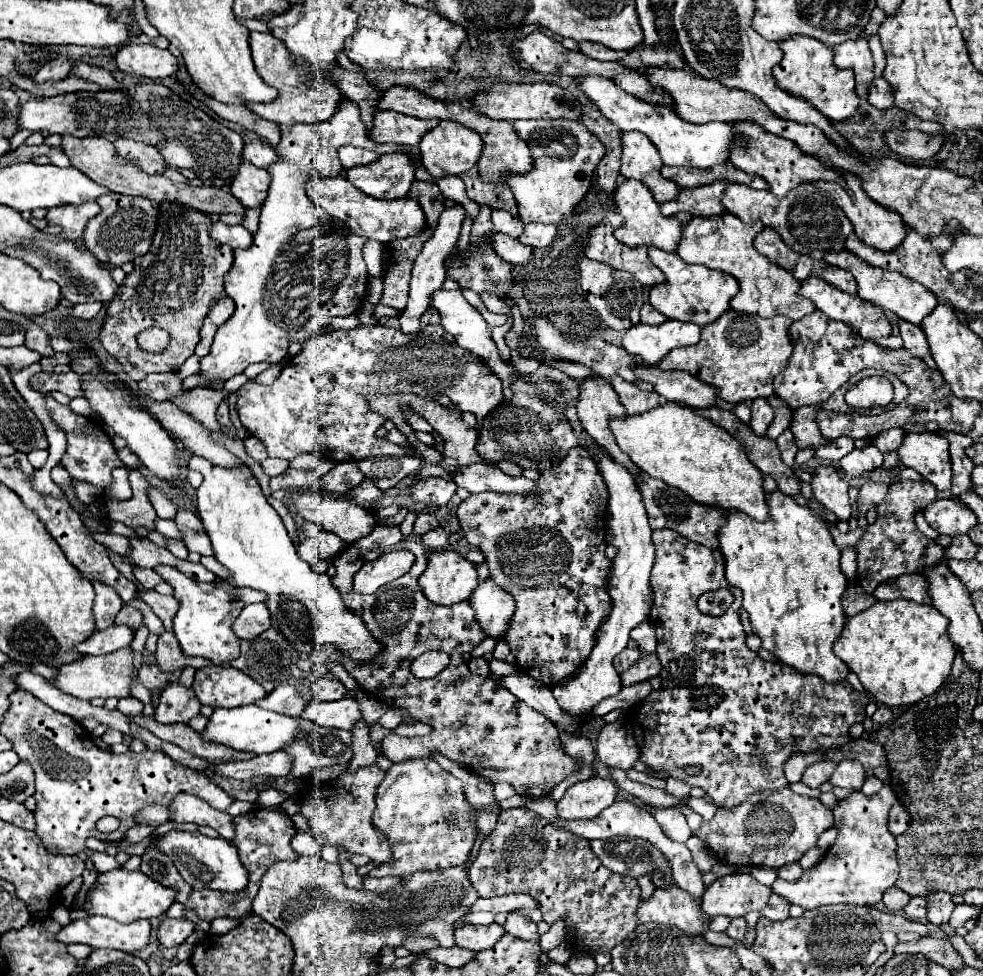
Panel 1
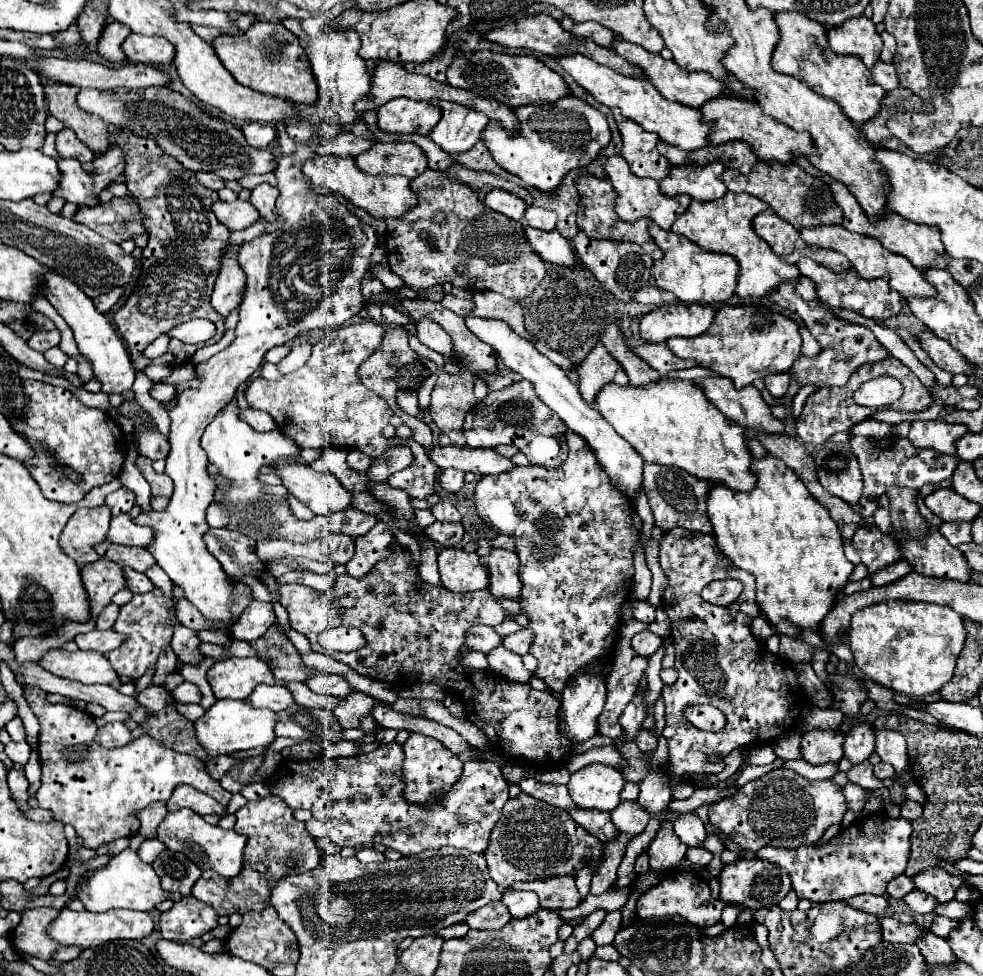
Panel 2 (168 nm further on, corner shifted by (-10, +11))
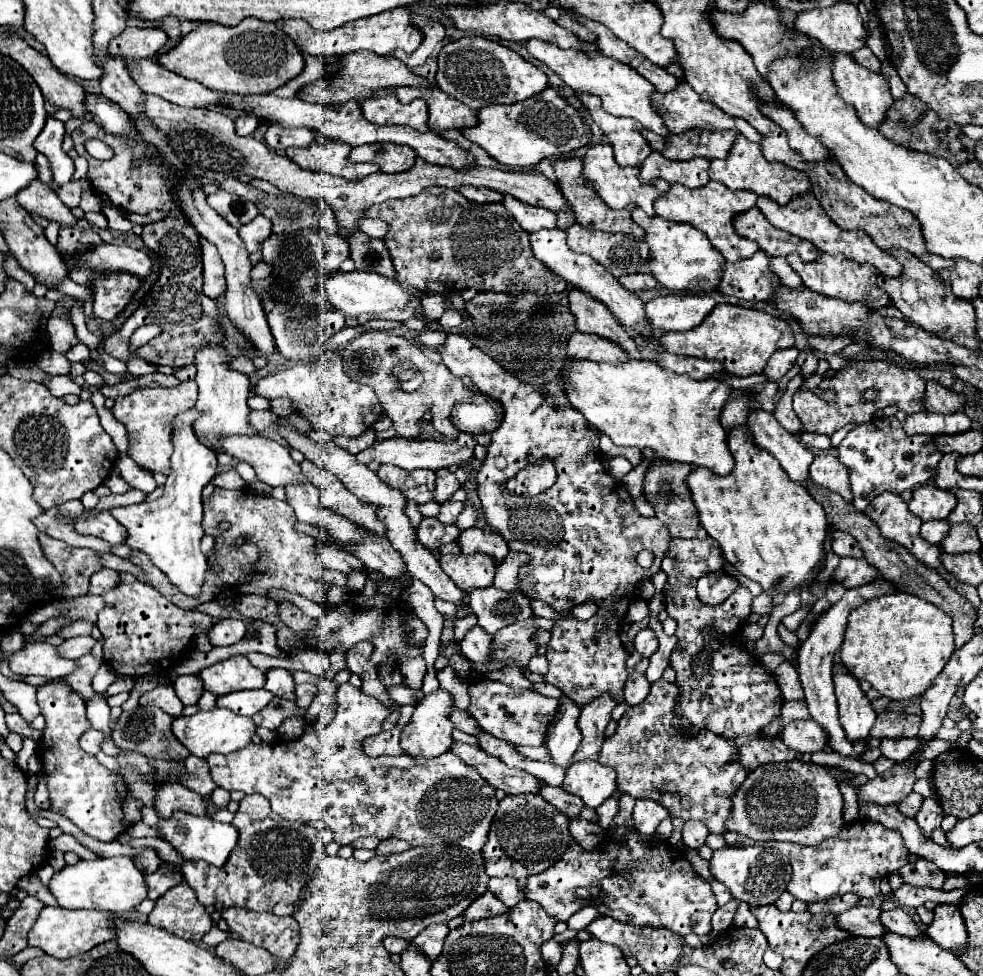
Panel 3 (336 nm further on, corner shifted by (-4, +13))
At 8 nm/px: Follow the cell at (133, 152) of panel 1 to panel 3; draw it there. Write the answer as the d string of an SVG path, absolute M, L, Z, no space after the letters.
M86 175L86 177L78 179L78 181L70 181L70 183L62 185L62 187L58 187L58 195L60 195L64 205L78 205L78 201L80 201L78 195L82 195L88 189L92 189L92 185L90 185L90 177Z

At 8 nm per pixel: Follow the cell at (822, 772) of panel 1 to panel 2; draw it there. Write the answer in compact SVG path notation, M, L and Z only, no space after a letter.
M812 729L802 735L800 741L800 751L802 759L806 759L812 765L822 765L826 761L840 761L844 751L844 735L840 731L822 731L822 729Z

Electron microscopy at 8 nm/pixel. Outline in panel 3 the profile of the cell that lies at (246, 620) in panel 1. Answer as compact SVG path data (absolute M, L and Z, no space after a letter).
M222 619L210 631L212 645L234 645L246 637L250 621L248 619Z

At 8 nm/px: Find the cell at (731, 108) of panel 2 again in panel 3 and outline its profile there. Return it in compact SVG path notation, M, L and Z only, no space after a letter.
M682 81L678 85L676 91L670 91L670 93L654 93L654 107L662 113L670 133L678 135L678 133L684 133L684 131L690 131L690 129L706 129L706 131L724 131L724 129L734 129L738 133L742 133L746 139L750 141L756 141L760 143L762 141L762 135L758 131L754 131L752 125L748 125L746 121L738 119L738 117L730 117L726 115L722 109L718 109L714 103L710 101L702 101L700 95L686 83Z

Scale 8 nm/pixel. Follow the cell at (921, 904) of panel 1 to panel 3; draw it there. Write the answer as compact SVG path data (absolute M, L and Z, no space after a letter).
M902 885L900 889L894 891L894 897L900 905L904 907L918 907L924 905L926 901L934 903L958 903L962 899L962 891L934 891L934 889L922 889L914 885Z

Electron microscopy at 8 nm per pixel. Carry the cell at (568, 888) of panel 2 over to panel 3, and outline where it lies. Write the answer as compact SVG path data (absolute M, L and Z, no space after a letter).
M630 831L624 847L608 839L594 853L584 851L572 841L554 865L518 883L526 899L540 903L558 921L568 921L578 909L592 905L602 915L622 923L668 927L678 935L706 935L710 931L710 917L718 909L708 881L700 879L682 849L658 841L656 835L640 837L636 831Z

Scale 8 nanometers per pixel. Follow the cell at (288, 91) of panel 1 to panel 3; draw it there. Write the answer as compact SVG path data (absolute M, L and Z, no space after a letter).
M254 17L244 19L236 27L202 23L184 35L174 49L160 55L158 63L186 79L200 81L214 91L230 93L270 93L298 77L304 69L304 59L294 41L276 23L266 23Z

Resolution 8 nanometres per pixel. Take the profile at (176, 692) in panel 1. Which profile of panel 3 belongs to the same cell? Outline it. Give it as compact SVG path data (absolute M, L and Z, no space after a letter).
M182 675L174 681L174 691L184 705L196 705L202 695L202 681L198 675Z

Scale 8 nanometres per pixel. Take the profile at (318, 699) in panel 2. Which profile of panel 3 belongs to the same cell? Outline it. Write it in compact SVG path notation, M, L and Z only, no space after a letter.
M286 669L266 671L266 685L264 687L268 691L272 691L276 697L282 697L282 699L294 699L296 697L296 693L294 693L296 683Z

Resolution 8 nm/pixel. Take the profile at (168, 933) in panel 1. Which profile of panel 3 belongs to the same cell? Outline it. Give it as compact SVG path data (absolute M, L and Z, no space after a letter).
M186 883L176 885L156 901L154 911L148 915L148 923L186 941L200 941L212 925L206 907Z

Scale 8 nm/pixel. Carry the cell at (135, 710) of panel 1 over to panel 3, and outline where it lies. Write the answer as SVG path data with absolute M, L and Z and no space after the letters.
M156 685L154 689L146 691L142 697L140 697L140 705L154 705L154 707L160 707L162 711L170 713L172 717L180 717L182 715L182 701L178 699L178 695L174 693L172 685Z

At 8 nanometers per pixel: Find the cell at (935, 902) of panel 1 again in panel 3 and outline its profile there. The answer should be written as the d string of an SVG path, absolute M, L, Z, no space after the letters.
M918 859L916 863L906 863L898 873L904 879L904 883L916 885L916 887L942 889L944 879L946 879L946 873L942 873L942 869L938 869L928 859Z

